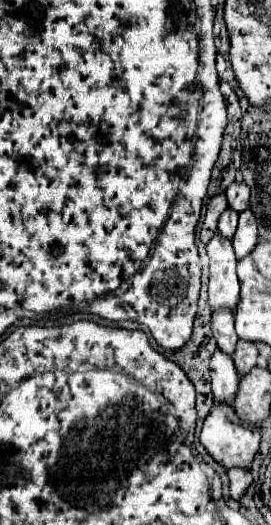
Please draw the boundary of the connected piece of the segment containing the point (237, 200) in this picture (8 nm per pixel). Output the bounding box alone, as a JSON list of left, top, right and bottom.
[226,183,250,213]

